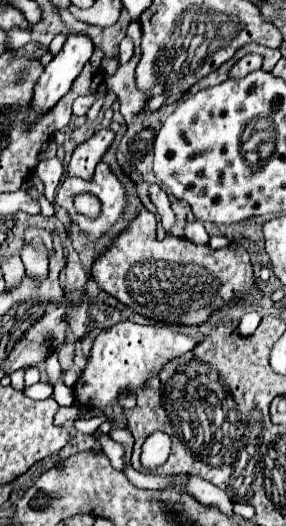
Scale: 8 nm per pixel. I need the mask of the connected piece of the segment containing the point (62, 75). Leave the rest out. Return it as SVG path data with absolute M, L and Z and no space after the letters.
M71 34L67 38L61 52L45 66L45 72L35 86L29 120L35 120L39 114L47 112L49 106L55 106L55 102L59 102L69 92L73 80L81 74L85 62L93 56L93 50L95 44L91 36Z

